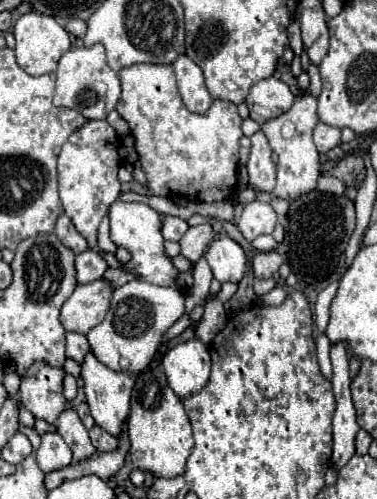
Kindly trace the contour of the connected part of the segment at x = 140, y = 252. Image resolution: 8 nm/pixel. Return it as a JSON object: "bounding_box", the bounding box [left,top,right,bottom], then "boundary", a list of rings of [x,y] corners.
{"bounding_box":[103,201,179,287],"boundary":[[[115,201],[109,209],[109,221],[111,221],[111,241],[117,247],[125,247],[131,253],[131,259],[123,263],[119,269],[107,269],[103,279],[113,287],[121,287],[131,279],[143,279],[153,285],[169,285],[169,287],[179,287],[177,285],[177,275],[179,271],[173,267],[171,257],[165,255],[165,239],[161,235],[161,215],[151,209],[145,203],[125,203],[125,201]]]}

